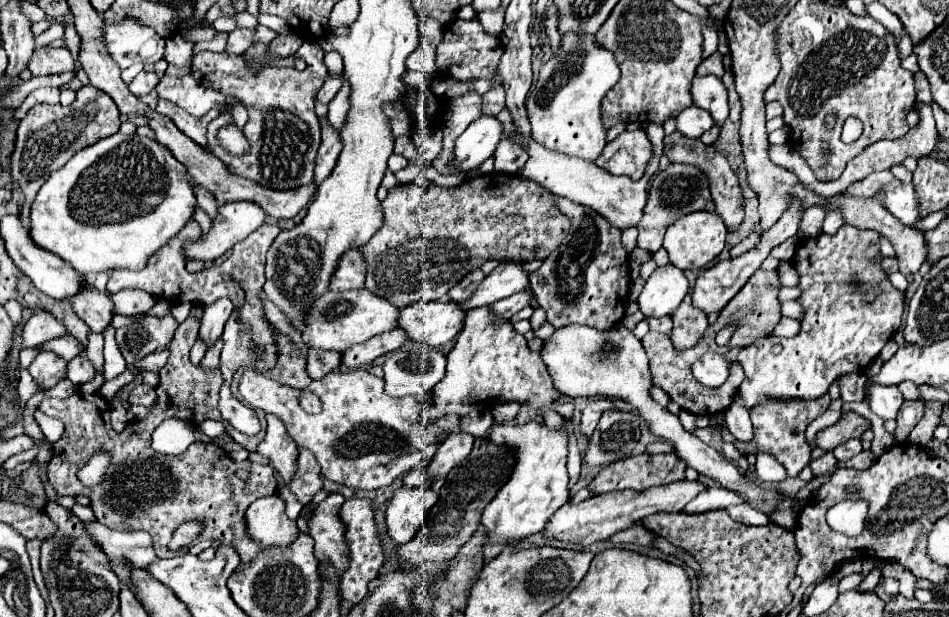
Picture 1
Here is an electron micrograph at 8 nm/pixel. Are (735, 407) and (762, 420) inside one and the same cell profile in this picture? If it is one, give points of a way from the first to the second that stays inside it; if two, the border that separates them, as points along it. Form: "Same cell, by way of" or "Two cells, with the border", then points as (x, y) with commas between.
Two cells, with the border (736, 440), (747, 441), (749, 443), (749, 441), (753, 439), (753, 422), (750, 418), (750, 410)

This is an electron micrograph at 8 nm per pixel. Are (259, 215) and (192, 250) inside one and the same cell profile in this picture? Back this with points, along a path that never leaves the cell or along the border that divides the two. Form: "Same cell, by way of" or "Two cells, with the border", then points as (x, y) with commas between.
Same cell, by way of (225, 235)

